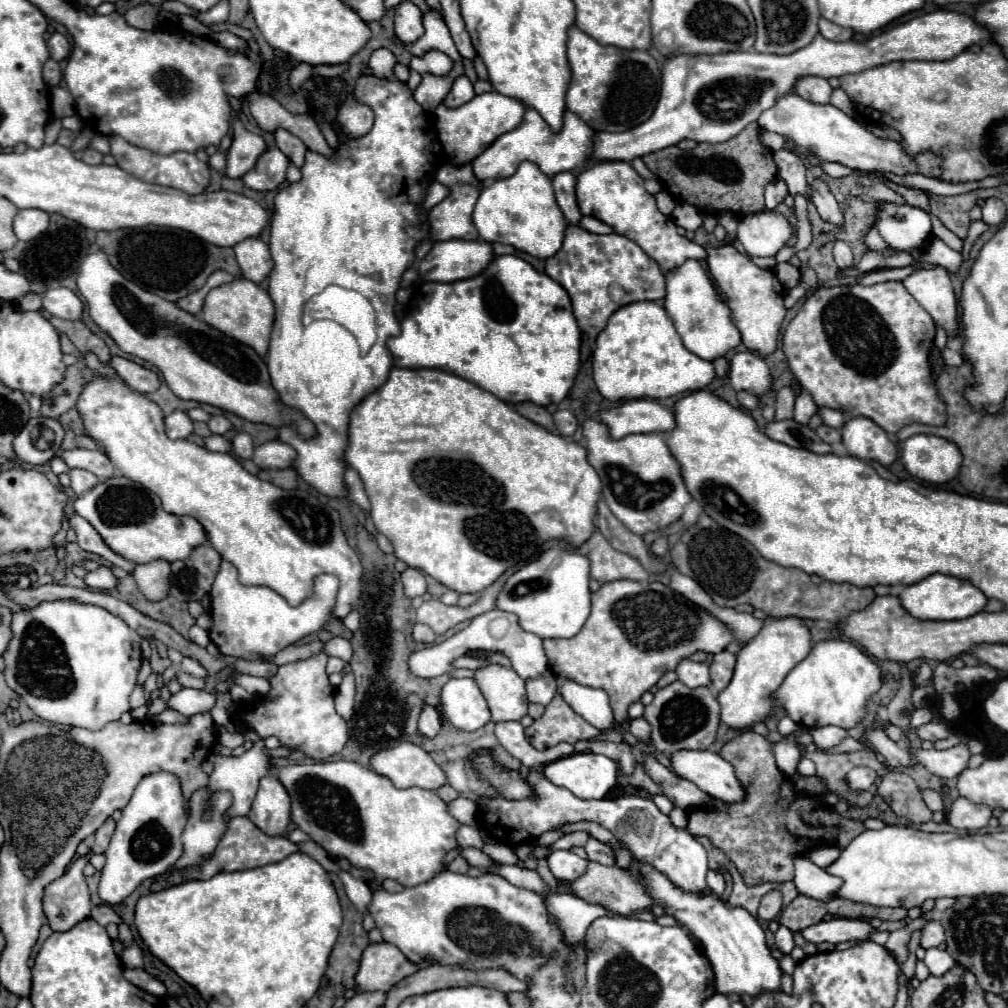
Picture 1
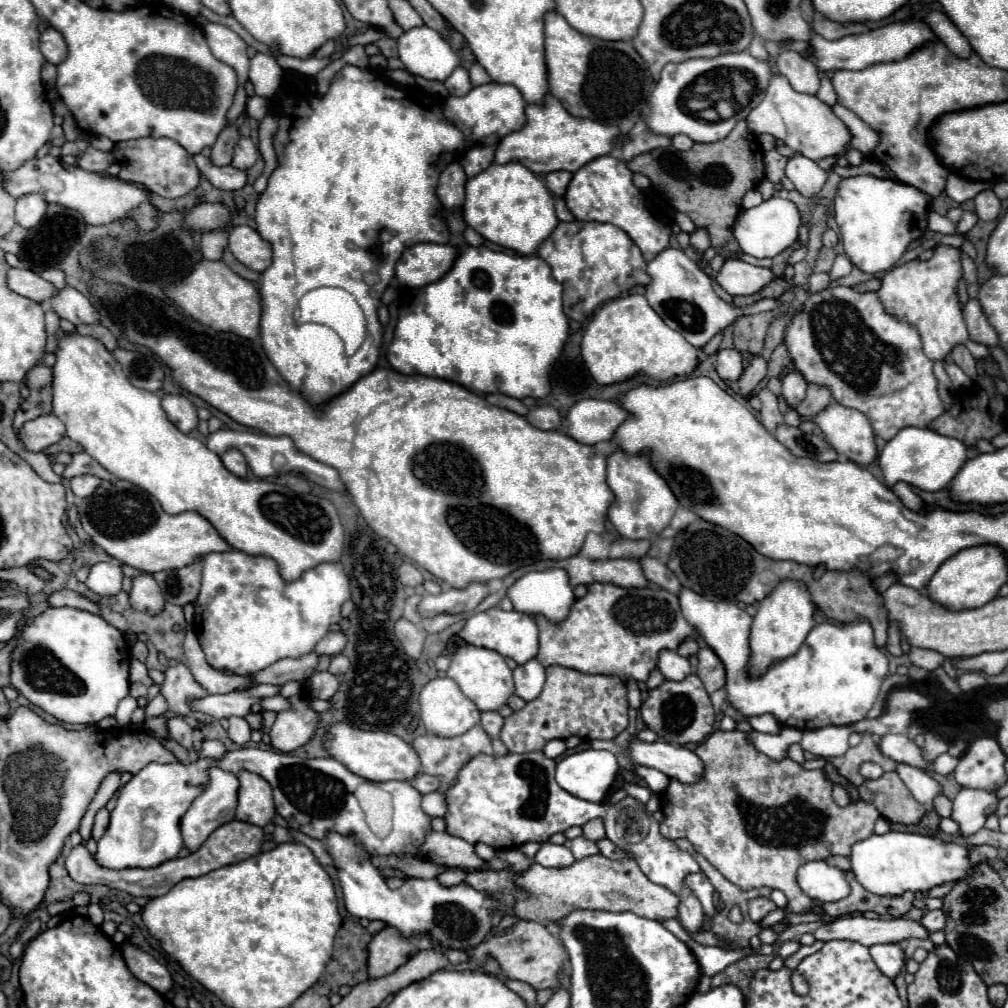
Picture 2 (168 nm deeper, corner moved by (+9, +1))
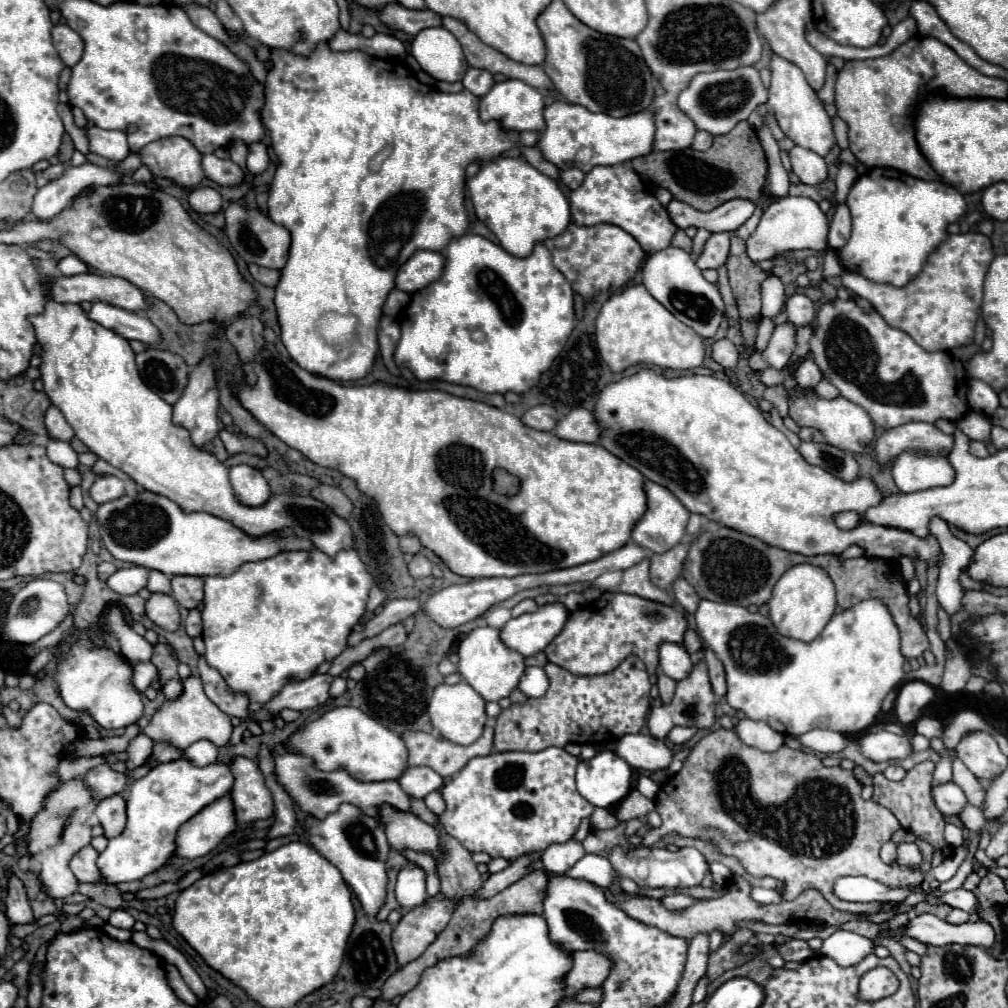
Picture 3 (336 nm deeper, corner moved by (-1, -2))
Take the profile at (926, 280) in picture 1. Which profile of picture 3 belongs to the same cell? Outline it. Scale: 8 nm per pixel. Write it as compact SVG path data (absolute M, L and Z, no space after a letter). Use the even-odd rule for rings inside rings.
M964 232L946 238L946 242L928 256L924 270L902 288L876 284L854 272L842 272L840 280L844 288L868 300L890 326L910 334L924 350L950 350L974 340L974 326L982 304L982 278L992 258L994 250L988 236Z

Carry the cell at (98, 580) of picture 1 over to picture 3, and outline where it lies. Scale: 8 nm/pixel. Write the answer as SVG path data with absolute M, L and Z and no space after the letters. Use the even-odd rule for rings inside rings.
M130 566L122 568L108 578L108 586L118 594L136 594L148 582L148 568L144 566Z

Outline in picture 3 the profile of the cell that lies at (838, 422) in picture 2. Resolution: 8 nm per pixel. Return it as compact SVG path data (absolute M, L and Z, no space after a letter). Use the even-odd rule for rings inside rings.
M794 386L788 394L788 406L790 406L790 418L798 424L798 426L810 426L822 432L822 436L826 438L828 444L838 446L842 450L848 452L862 452L864 446L874 438L874 424L870 420L870 416L866 414L866 410L862 410L858 404L838 396L832 400L820 398L816 396L814 390L804 390L800 386ZM806 392L806 396L804 396Z

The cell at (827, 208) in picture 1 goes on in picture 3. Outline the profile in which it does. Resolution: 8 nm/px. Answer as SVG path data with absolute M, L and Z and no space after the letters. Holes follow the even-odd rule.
M794 146L790 152L790 162L792 162L792 172L804 182L804 184L820 184L826 180L828 170L824 164L824 158L814 154L812 150L806 150L802 146Z

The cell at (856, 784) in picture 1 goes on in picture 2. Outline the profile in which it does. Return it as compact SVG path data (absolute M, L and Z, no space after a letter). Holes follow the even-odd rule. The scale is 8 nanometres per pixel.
M862 763L862 765L860 765L860 775L862 775L864 779L878 779L882 773L884 773L884 771L882 771L876 763Z

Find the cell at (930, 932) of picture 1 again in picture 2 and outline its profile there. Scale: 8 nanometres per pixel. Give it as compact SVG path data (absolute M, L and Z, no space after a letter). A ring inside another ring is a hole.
M928 911L928 913L920 919L920 925L922 925L928 933L934 933L934 931L944 929L944 923L946 923L946 917L944 917L942 911Z

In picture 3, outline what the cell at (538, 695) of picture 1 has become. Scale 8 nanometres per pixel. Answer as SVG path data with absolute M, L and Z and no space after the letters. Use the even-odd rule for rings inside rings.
M528 666L520 678L518 688L528 696L528 698L540 698L548 690L548 676L540 666Z

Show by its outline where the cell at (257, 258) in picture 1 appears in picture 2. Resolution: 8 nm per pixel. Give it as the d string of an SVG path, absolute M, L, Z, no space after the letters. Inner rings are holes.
M246 225L232 227L228 237L228 249L240 263L244 263L248 269L256 273L266 271L272 263L270 245L258 235L258 231Z

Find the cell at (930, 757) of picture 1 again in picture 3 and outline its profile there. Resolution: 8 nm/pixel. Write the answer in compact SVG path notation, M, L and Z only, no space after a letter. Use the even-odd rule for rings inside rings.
M888 730L864 732L856 738L856 744L860 752L872 762L902 760L912 752L912 742L906 736L898 736Z

